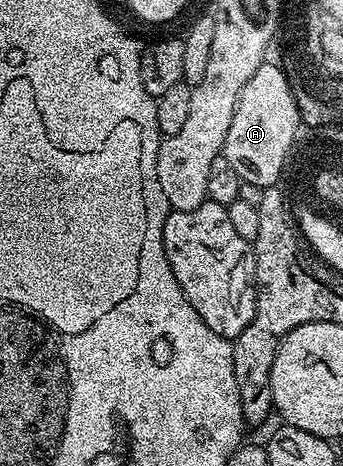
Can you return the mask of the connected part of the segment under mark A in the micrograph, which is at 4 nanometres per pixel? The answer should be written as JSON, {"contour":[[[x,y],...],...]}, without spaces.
{"contour":[[[265,61],[249,77],[241,89],[237,105],[233,109],[233,121],[229,121],[229,133],[225,133],[223,156],[245,183],[270,183],[279,175],[279,163],[283,163],[288,144],[297,141],[295,135],[301,128],[299,106],[291,92],[289,81],[278,62]]]}

